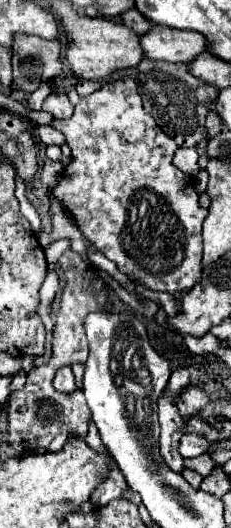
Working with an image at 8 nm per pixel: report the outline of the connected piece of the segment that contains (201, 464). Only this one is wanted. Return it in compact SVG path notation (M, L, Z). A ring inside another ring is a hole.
M203 453L203 455L199 455L199 457L185 458L184 466L187 467L187 469L197 471L201 477L209 477L209 473L211 473L211 469L213 469L213 459L211 459L209 453Z

